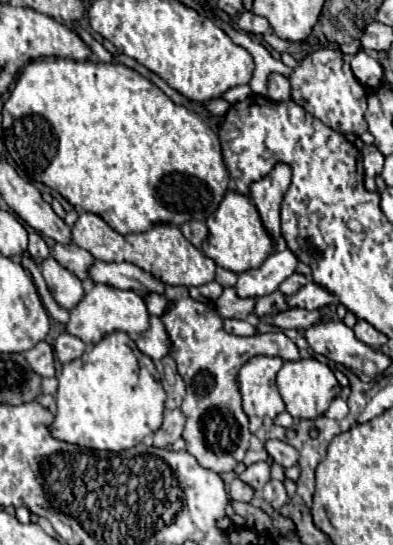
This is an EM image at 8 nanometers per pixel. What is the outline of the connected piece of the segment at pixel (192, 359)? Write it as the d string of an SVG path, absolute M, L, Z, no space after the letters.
M167 287L163 297L167 299L167 309L161 315L161 321L171 343L169 355L175 359L179 375L187 383L187 395L181 405L181 411L187 417L183 431L187 453L191 453L201 467L219 475L235 471L237 463L243 461L251 439L249 421L241 409L241 395L237 391L235 375L253 355L297 361L297 345L281 331L257 333L253 337L229 335L223 329L223 319L217 315L215 307L191 299L187 287Z

